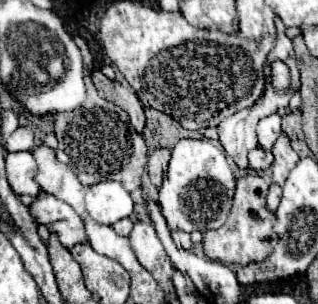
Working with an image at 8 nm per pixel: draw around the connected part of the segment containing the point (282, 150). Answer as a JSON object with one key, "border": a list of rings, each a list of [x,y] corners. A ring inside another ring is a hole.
{"border":[[[282,131],[278,141],[272,147],[272,155],[274,155],[274,165],[272,165],[272,181],[278,185],[284,185],[290,169],[298,163],[298,153],[290,147],[290,139],[288,135]]]}

